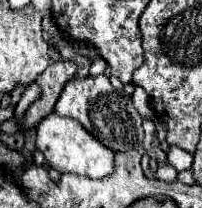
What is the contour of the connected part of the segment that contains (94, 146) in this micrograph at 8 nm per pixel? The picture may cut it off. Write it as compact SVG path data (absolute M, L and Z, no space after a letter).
M56 113L46 115L36 125L36 147L46 157L46 163L60 173L74 173L100 179L114 171L114 151L98 143L90 133L86 133L86 129L82 129L82 125L78 125L78 121L60 117Z

